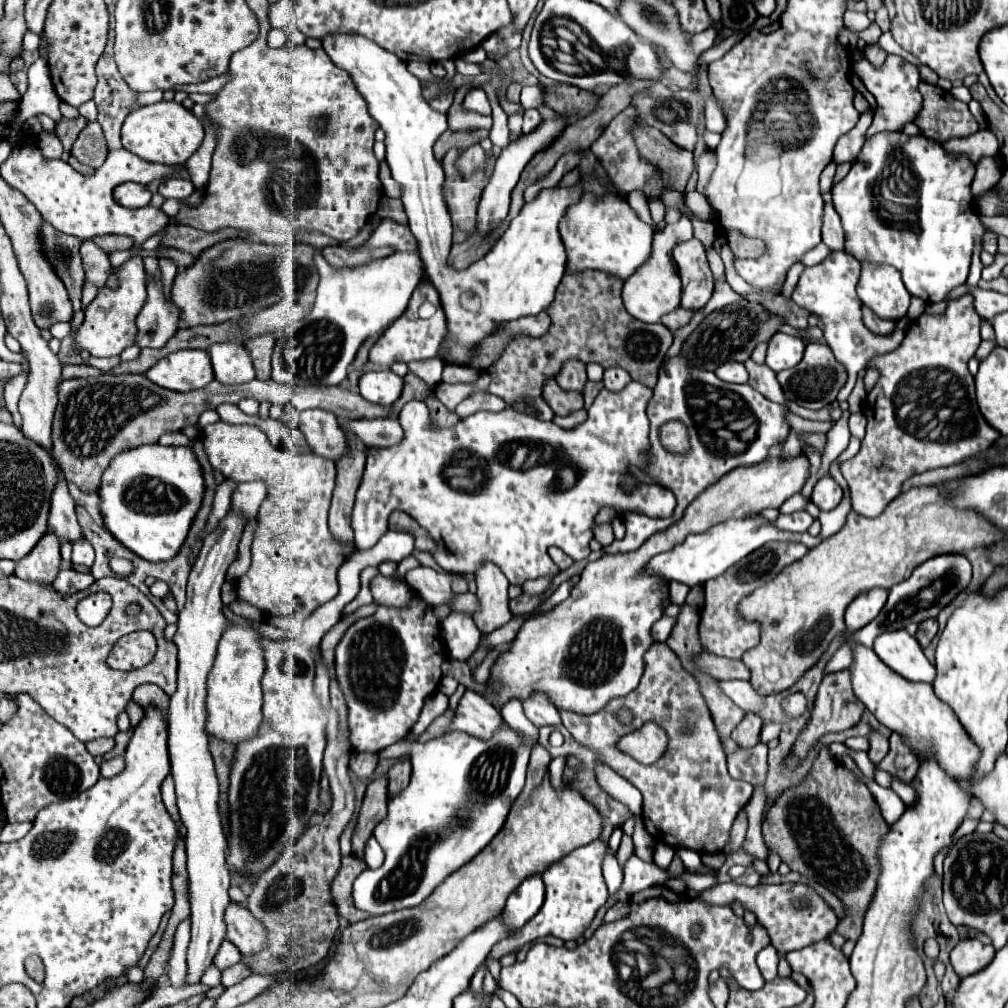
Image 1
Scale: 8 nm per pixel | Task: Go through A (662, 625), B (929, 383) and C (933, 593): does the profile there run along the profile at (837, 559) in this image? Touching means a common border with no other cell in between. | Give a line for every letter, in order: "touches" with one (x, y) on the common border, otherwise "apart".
A: apart
B: touches (876, 515)
C: touches (922, 563)

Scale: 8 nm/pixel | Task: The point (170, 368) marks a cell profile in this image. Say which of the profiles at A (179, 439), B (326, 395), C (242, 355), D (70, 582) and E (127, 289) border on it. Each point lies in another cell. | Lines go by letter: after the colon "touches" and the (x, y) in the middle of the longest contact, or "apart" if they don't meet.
A: apart
B: touches (179, 391)
C: touches (211, 363)
D: apart
E: apart

